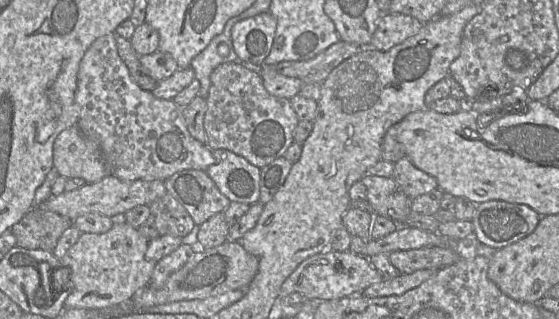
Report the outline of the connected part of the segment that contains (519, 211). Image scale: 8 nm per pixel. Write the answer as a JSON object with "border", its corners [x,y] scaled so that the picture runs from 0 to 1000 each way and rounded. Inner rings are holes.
{"border":[[[877,627],[852,639],[843,696],[860,762],[894,781],[950,734],[966,683],[945,643]]]}

